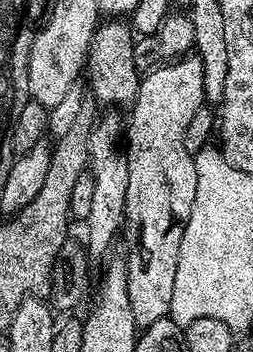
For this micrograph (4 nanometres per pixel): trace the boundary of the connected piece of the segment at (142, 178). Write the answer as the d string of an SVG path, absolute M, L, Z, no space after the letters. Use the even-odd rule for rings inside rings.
M188 55L146 74L139 83L139 95L129 109L131 121L129 117L125 125L125 152L129 163L129 195L125 199L123 212L125 237L127 233L127 241L132 245L132 255L147 259L144 260L143 269L136 273L134 270L133 275L127 279L129 307L133 307L133 319L139 327L152 325L171 311L171 280L175 277L175 271L172 254L170 257L164 249L166 245L177 247L181 243L185 227L189 223L189 215L193 211L193 199L197 195L197 171L194 156L185 147L185 127L189 127L189 119L193 119L196 111L204 108L204 105L201 59L197 55ZM151 246L160 253L154 260L151 260Z

